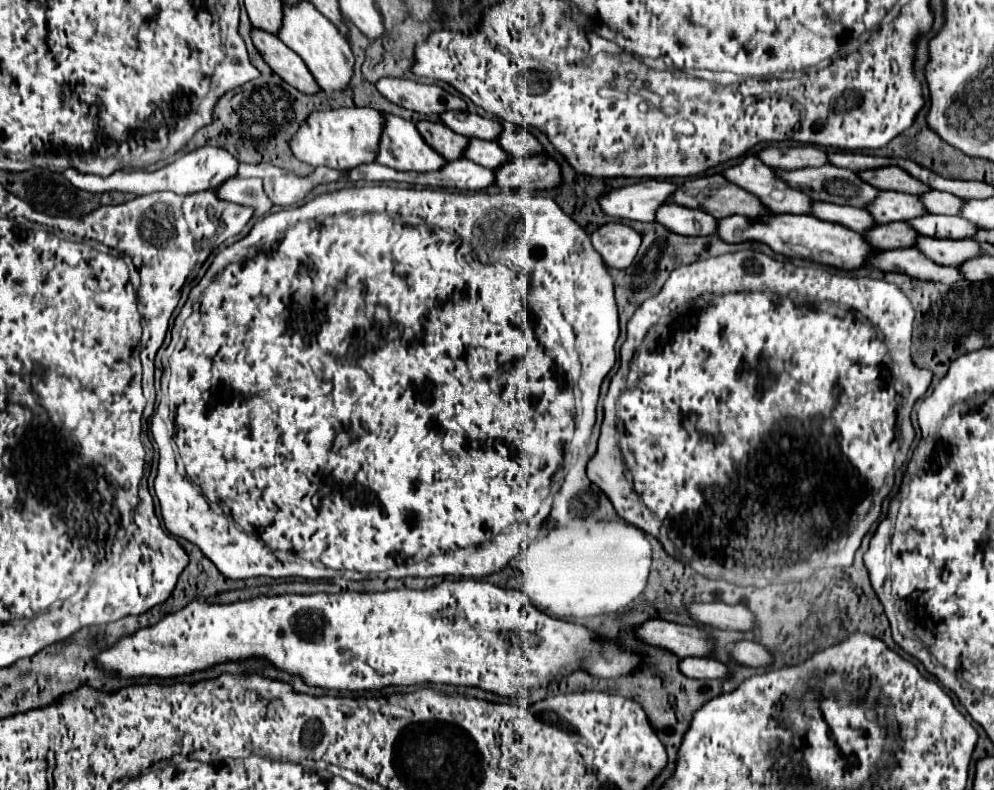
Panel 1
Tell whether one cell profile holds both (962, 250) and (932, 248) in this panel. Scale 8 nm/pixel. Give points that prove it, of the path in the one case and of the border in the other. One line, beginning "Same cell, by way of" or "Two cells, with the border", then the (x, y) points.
Same cell, by way of (934, 247)

